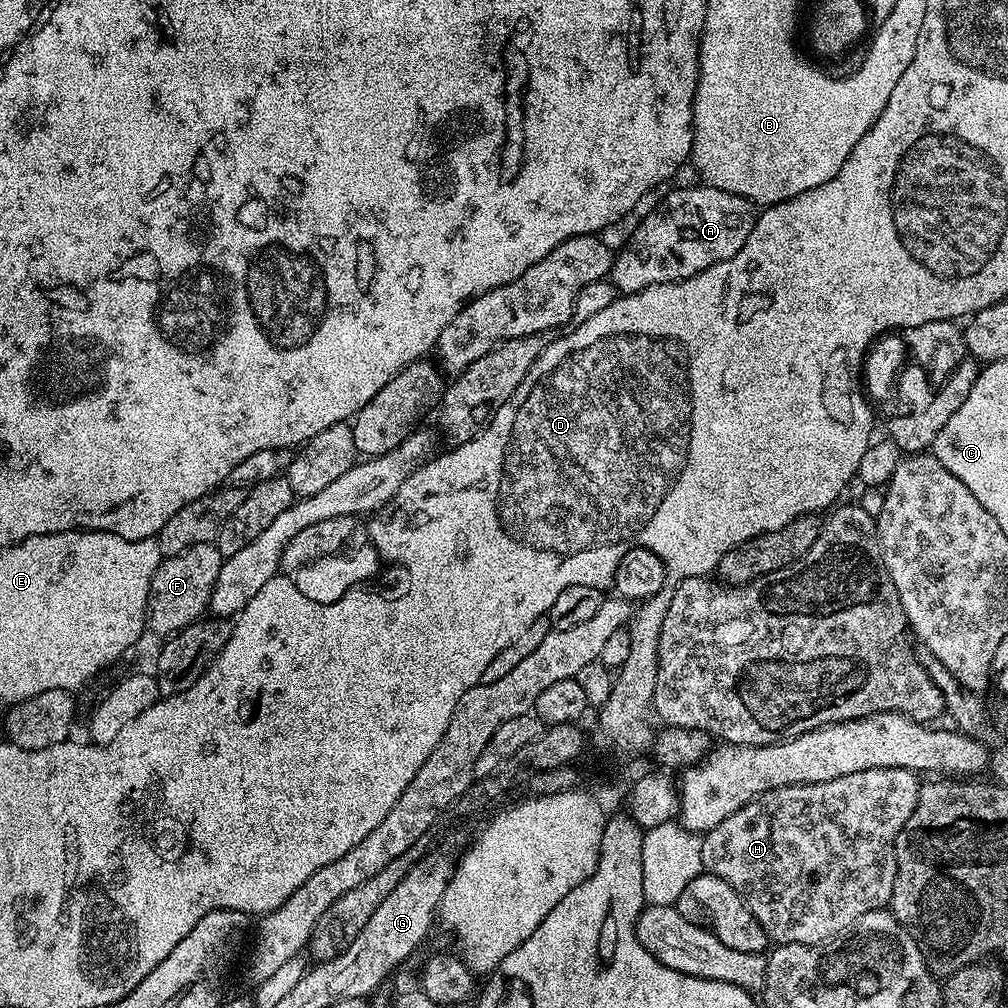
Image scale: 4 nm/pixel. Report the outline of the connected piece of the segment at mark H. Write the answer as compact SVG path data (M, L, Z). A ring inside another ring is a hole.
M875 768L874 770L846 774L846 778L834 778L830 782L787 784L781 788L763 792L750 802L746 802L746 806L734 810L728 818L722 818L722 822L718 822L718 826L703 833L700 849L702 850L704 872L707 875L722 878L722 882L734 886L734 890L744 899L756 921L764 927L769 941L776 944L825 944L828 940L841 936L846 929L854 926L854 922L858 922L858 918L862 918L867 912L881 911L891 901L894 878L896 877L894 845L898 834L906 826L910 814L914 814L914 810L918 806L921 783L921 777L910 774L907 768Z

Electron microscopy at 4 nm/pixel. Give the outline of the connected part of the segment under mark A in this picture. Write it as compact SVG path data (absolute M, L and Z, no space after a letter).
M707 186L700 188L676 188L664 196L664 201L653 212L644 216L644 221L632 232L621 252L615 253L610 279L616 285L617 293L627 294L646 290L655 284L669 284L671 280L685 280L696 276L720 260L729 260L742 250L742 242L752 232L754 208L738 194L726 194Z

